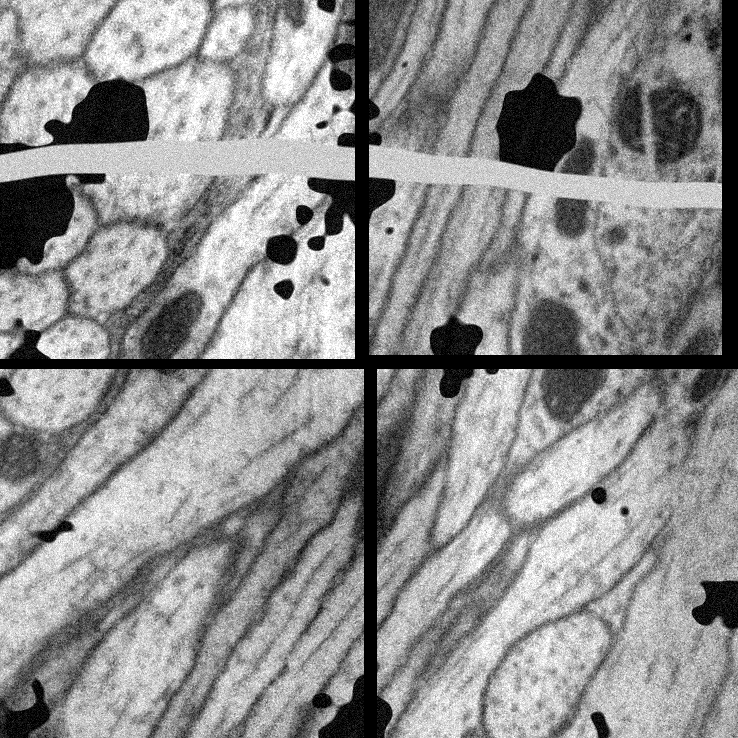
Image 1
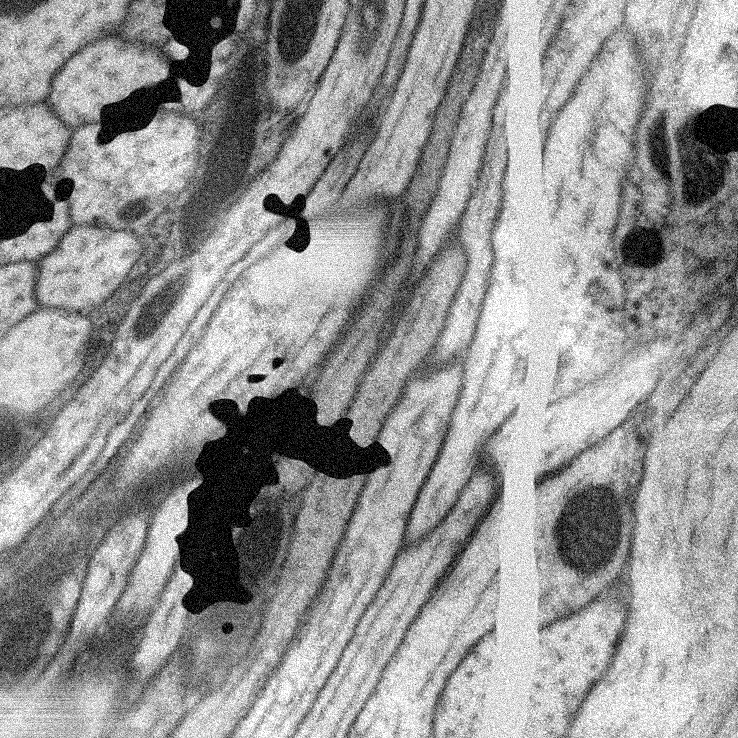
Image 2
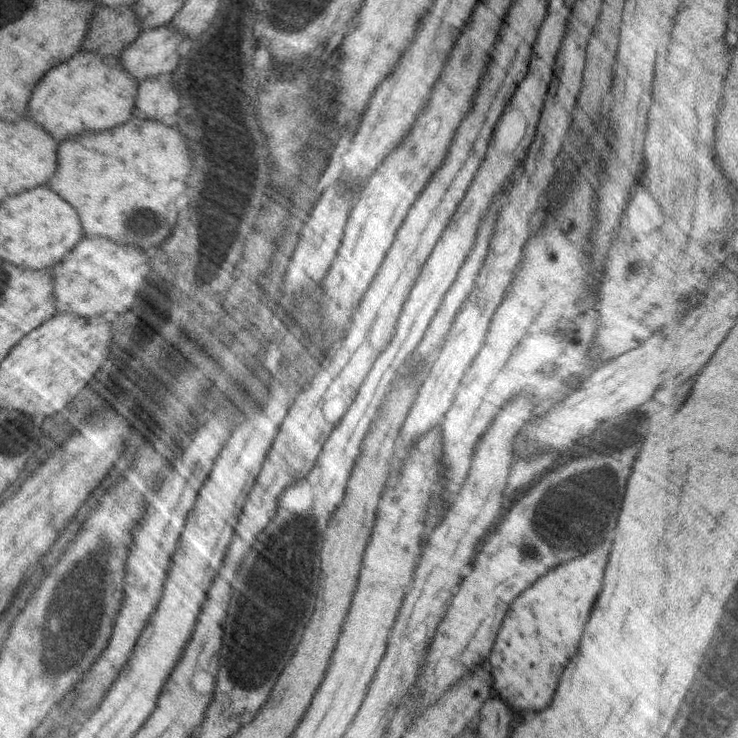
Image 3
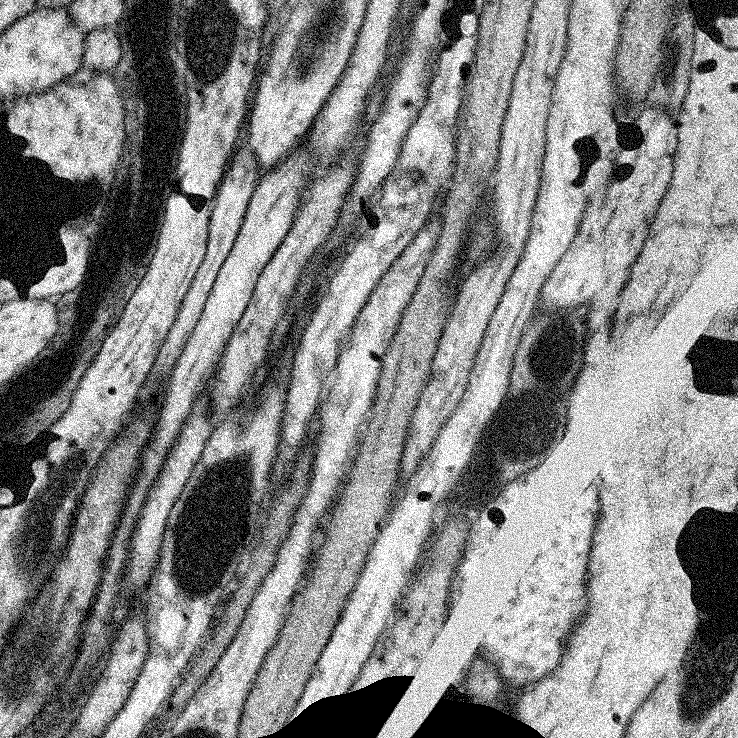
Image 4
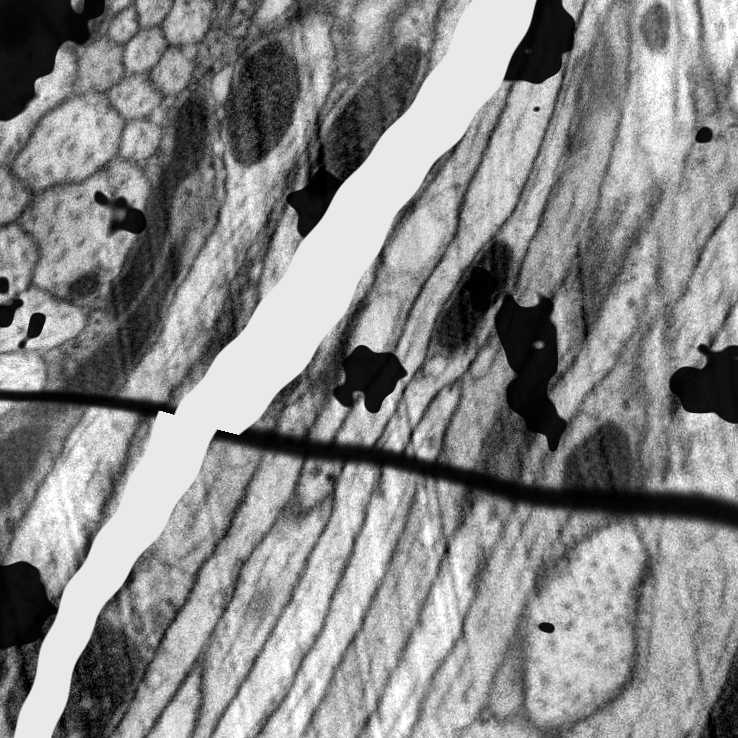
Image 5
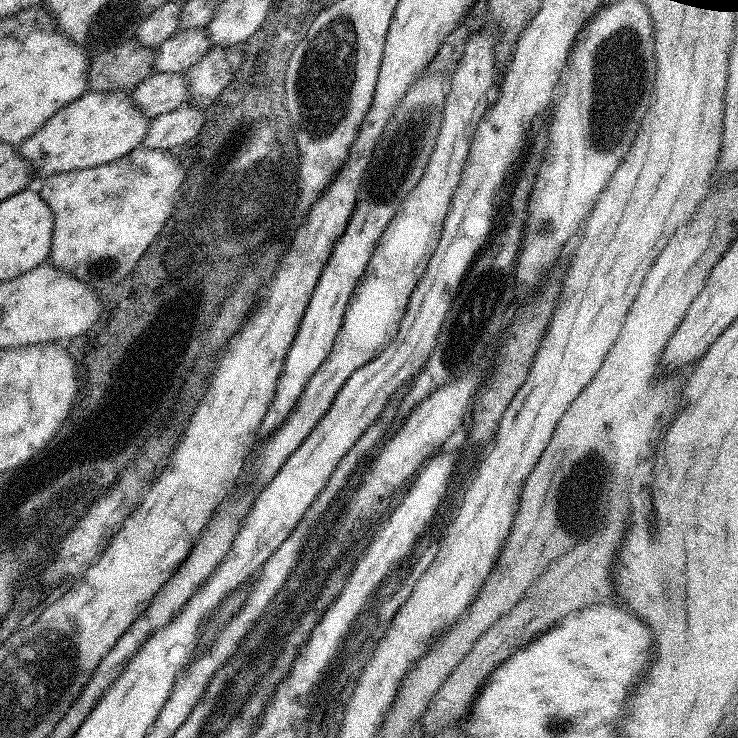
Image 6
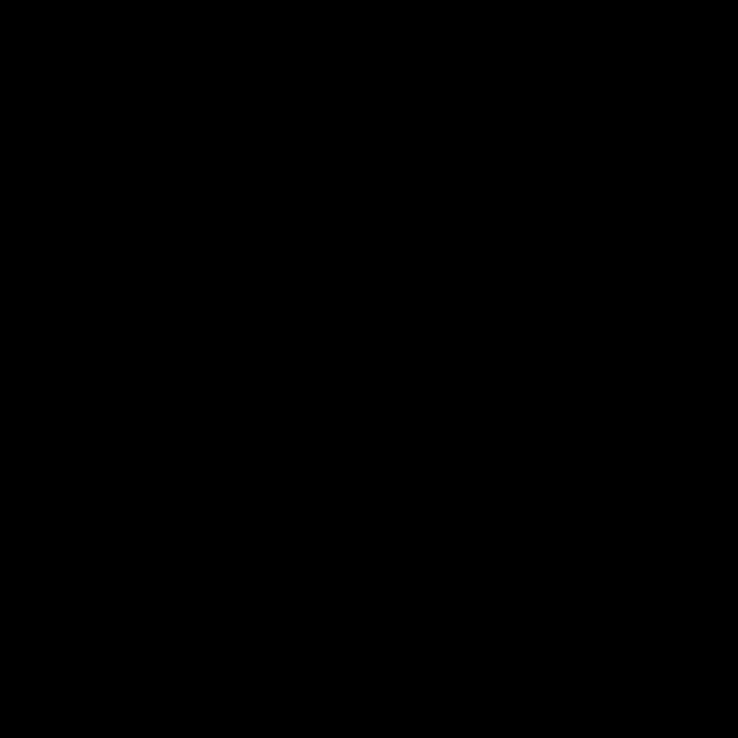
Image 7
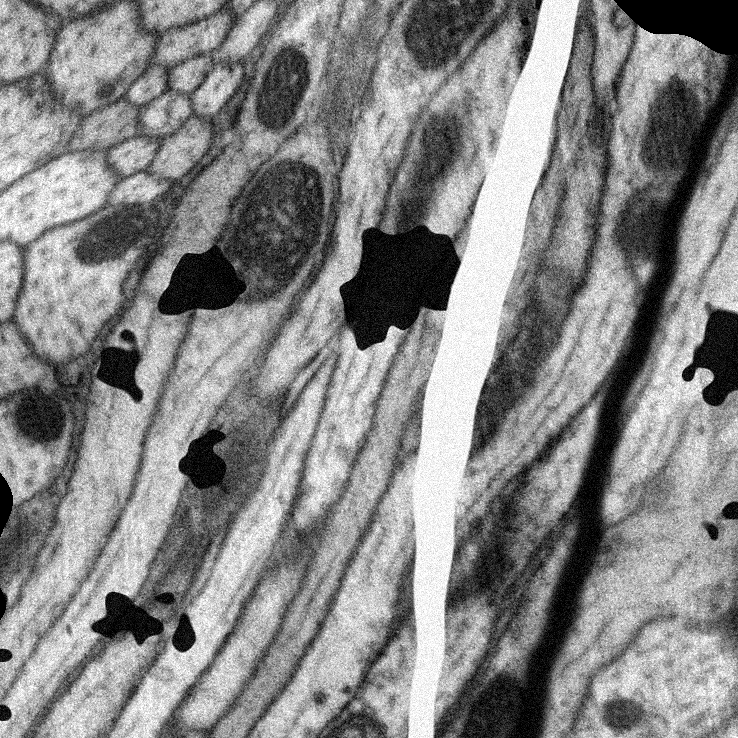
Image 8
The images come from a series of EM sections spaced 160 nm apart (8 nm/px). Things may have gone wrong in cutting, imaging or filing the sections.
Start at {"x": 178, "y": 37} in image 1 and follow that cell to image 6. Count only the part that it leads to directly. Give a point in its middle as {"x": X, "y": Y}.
{"x": 99, "y": 127}

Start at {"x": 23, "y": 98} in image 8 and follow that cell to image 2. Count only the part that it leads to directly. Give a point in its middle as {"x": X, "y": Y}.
{"x": 24, "y": 23}

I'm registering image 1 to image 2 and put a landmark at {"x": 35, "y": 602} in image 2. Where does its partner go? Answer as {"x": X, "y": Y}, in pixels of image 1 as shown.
{"x": 66, "y": 613}

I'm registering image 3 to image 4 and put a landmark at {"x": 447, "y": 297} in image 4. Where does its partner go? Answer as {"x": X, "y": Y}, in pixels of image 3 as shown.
{"x": 476, "y": 402}

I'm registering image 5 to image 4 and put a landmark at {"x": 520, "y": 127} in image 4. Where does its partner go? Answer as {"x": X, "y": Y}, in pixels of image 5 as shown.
{"x": 594, "y": 238}

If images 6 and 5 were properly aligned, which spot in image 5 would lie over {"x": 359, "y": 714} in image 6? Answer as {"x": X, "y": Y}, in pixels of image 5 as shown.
{"x": 419, "y": 681}

